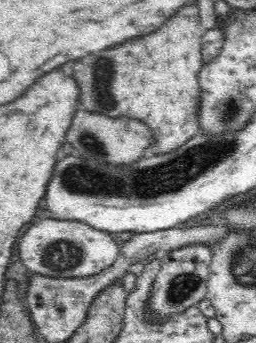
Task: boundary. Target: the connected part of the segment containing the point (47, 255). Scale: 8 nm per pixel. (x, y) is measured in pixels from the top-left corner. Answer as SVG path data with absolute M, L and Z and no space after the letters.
M35 220L21 236L17 251L31 272L67 280L89 279L111 268L121 256L121 246L107 232L73 220Z

